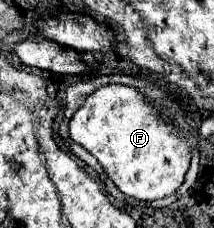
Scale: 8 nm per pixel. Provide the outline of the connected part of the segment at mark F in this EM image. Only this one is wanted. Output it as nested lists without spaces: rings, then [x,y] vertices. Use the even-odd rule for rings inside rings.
[[[104,85],[96,89],[92,95],[84,99],[82,107],[72,115],[68,127],[70,127],[70,139],[82,145],[88,153],[92,153],[100,161],[106,175],[116,183],[116,187],[124,195],[140,199],[140,201],[154,201],[154,199],[162,199],[166,195],[176,193],[176,189],[182,185],[184,175],[190,167],[188,143],[178,135],[178,131],[170,123],[158,117],[152,105],[134,87]]]

